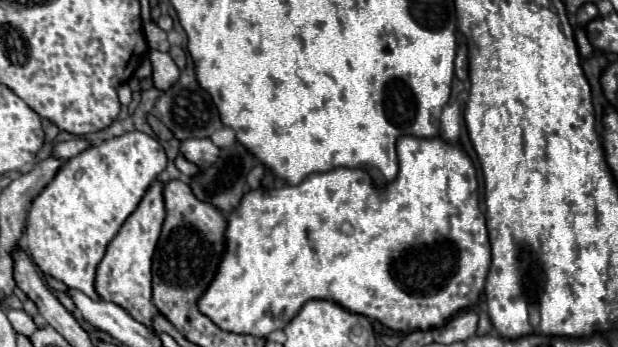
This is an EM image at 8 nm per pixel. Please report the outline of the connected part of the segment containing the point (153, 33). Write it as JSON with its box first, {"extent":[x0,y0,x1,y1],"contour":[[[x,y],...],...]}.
{"extent":[144,22,170,50],"contour":[[[148,22],[148,24],[144,26],[144,36],[146,36],[150,48],[160,48],[160,50],[168,50],[168,48],[170,48],[166,32],[160,30],[154,22]]]}

